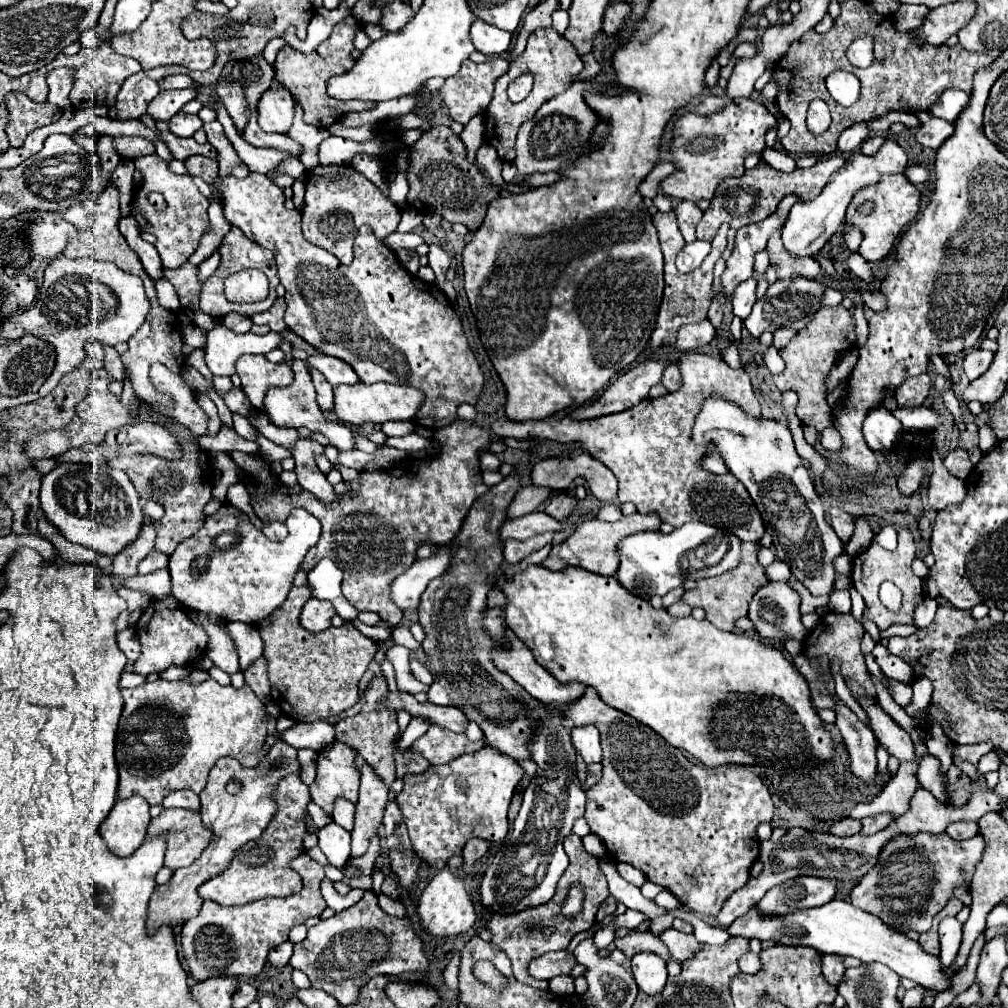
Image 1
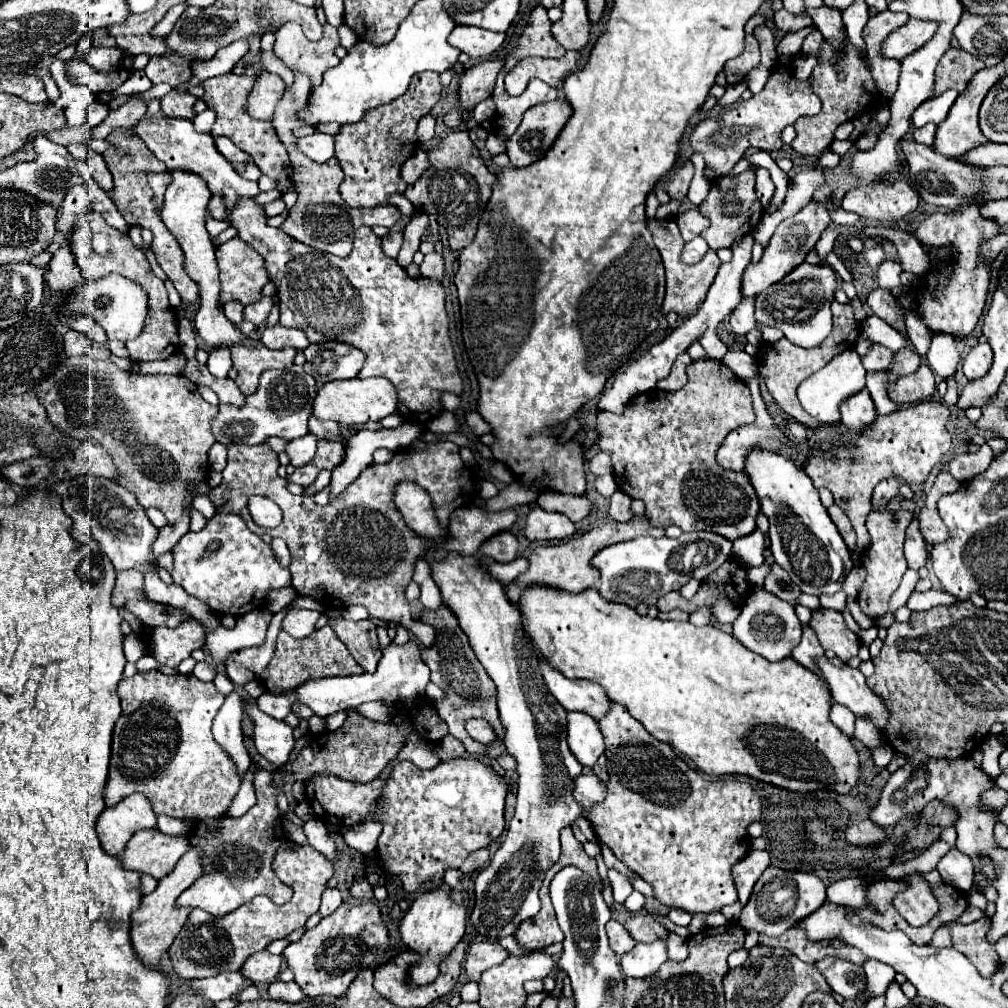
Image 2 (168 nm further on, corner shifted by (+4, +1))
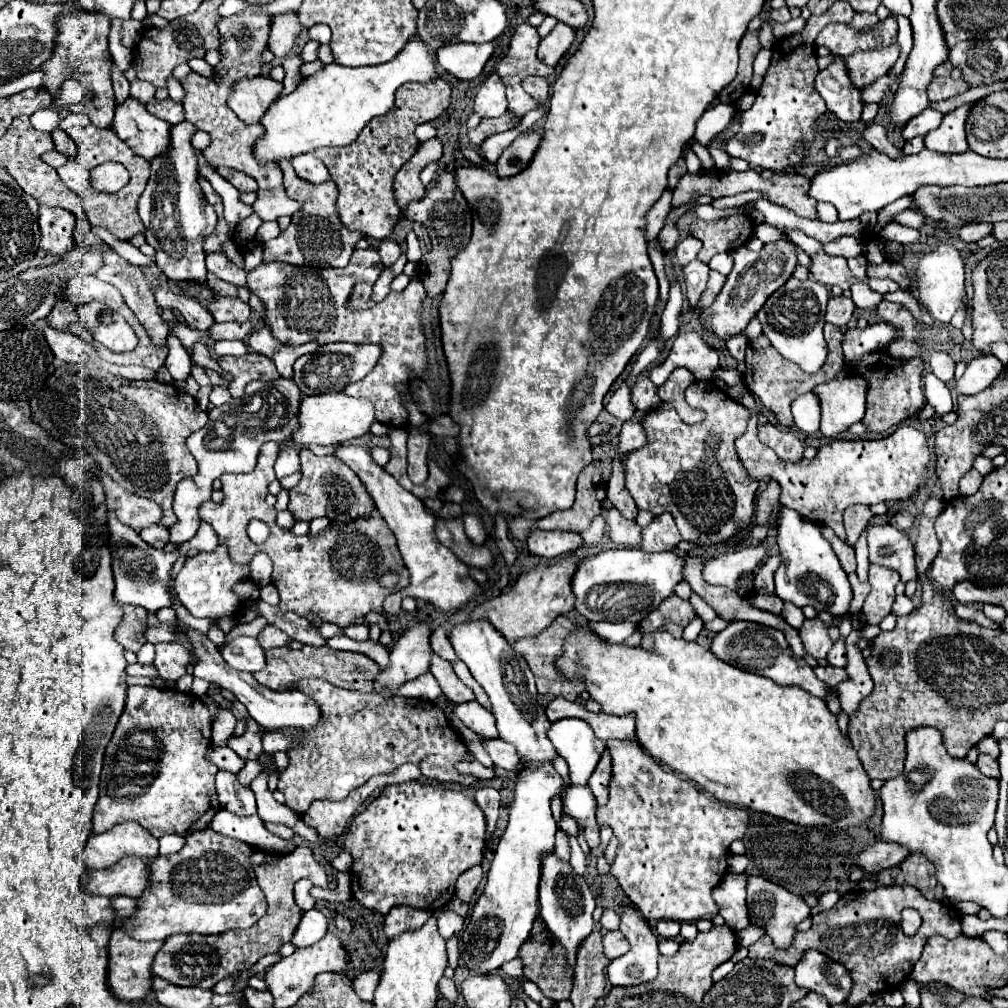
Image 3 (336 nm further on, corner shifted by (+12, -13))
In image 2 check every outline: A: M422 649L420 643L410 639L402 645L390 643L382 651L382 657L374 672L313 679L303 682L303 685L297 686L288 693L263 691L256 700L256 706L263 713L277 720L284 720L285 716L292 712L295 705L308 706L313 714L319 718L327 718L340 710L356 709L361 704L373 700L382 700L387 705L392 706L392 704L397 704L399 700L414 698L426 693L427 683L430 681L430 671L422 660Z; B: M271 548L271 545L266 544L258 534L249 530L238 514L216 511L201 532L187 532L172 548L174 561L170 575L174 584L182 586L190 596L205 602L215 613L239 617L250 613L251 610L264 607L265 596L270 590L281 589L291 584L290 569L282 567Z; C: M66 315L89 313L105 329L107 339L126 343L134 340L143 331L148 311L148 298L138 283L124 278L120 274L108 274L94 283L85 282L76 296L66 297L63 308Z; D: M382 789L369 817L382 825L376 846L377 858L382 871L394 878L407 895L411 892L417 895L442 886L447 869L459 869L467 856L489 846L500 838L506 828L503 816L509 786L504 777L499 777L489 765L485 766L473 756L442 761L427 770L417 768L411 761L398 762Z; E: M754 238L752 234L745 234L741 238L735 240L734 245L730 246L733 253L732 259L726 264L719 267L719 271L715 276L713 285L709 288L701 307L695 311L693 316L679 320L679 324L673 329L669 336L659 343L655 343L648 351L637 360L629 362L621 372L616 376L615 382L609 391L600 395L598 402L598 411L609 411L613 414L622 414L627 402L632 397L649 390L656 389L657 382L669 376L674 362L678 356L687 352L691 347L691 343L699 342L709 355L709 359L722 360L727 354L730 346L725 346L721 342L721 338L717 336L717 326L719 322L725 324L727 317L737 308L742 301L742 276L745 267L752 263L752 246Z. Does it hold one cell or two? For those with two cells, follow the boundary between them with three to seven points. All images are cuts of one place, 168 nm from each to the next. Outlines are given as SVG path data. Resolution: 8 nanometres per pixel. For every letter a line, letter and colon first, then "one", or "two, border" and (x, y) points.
A: one
B: one
C: one
D: one
E: one

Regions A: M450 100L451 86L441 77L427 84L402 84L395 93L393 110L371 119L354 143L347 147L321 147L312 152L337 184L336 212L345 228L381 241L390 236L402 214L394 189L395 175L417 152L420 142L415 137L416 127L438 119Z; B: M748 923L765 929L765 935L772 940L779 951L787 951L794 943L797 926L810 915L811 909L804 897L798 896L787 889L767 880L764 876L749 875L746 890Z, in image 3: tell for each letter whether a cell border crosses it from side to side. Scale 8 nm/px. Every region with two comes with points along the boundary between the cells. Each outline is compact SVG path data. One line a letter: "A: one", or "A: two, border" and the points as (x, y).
A: one
B: one

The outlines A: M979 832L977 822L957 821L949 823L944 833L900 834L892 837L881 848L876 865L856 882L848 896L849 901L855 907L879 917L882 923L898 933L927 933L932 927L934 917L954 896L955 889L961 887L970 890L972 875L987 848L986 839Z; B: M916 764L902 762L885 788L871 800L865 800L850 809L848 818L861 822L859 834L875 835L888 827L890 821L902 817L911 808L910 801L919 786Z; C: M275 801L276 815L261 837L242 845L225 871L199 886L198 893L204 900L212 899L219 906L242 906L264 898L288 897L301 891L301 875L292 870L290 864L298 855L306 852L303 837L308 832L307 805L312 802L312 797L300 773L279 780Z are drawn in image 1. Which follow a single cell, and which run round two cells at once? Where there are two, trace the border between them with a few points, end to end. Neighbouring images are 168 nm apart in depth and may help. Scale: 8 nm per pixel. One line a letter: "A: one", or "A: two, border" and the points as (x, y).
A: two, border (944, 833), (956, 840), (978, 835)
B: two, border (859, 819), (878, 813), (886, 813), (892, 819)
C: one

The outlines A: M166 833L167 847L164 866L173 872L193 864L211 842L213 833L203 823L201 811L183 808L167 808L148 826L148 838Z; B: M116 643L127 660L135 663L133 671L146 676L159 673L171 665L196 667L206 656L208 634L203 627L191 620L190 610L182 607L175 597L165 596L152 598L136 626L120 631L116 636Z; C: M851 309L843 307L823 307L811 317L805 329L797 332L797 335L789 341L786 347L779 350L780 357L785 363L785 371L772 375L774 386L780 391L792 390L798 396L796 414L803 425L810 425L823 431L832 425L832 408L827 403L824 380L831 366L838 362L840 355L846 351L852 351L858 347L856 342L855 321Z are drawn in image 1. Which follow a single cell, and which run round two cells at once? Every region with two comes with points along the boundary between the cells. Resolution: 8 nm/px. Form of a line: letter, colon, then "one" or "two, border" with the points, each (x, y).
A: one
B: two, border (135, 628), (139, 643), (139, 654), (134, 662)
C: one

